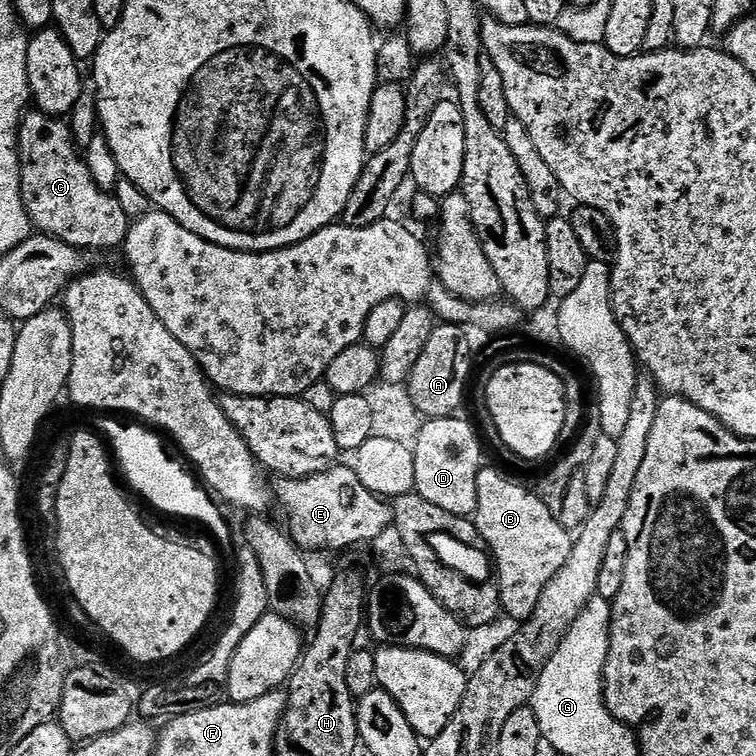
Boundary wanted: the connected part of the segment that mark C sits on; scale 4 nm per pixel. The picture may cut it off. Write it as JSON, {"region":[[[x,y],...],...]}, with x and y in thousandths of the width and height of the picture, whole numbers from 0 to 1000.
{"region":[[[42,146],[26,167],[26,246],[32,271],[49,308],[69,312],[107,331],[157,329],[169,312],[172,292],[152,258],[136,254],[124,241],[116,213],[102,190],[89,157]]]}

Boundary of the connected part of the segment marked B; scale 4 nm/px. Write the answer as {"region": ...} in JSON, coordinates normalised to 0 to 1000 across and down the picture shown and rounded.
{"region":[[[636,618],[627,689],[653,742],[664,806],[689,823],[704,816],[720,776],[751,747],[757,737],[758,705],[755,709],[735,689],[735,683],[737,679],[721,669],[702,644],[681,640],[656,619]]]}

